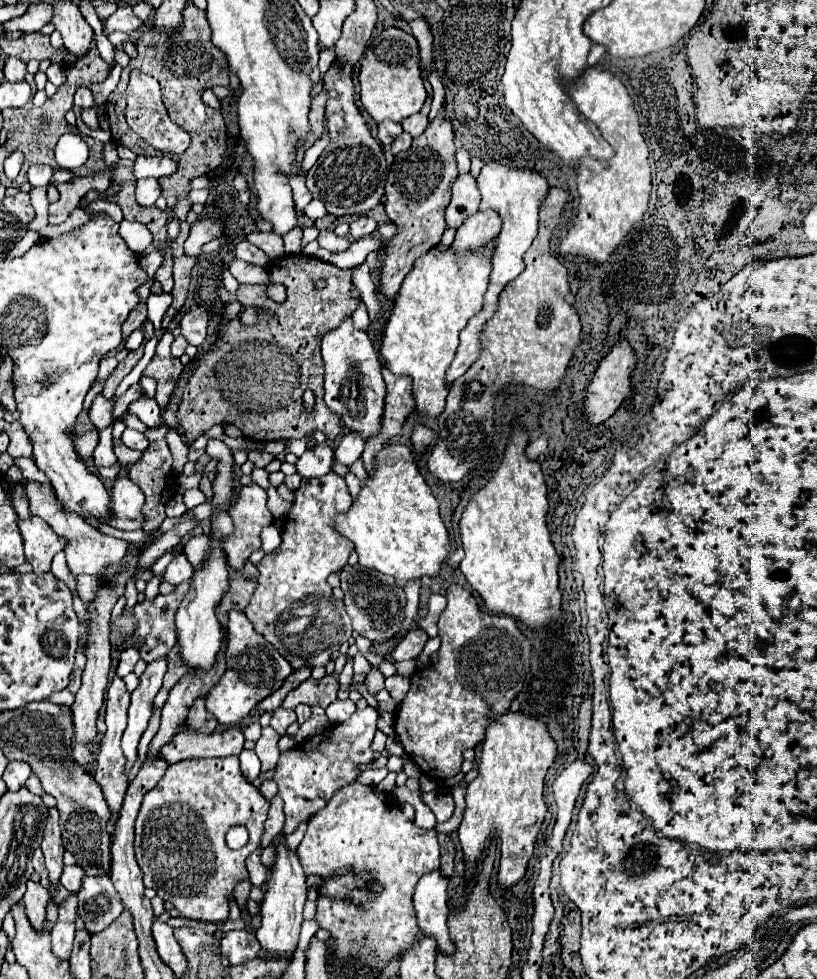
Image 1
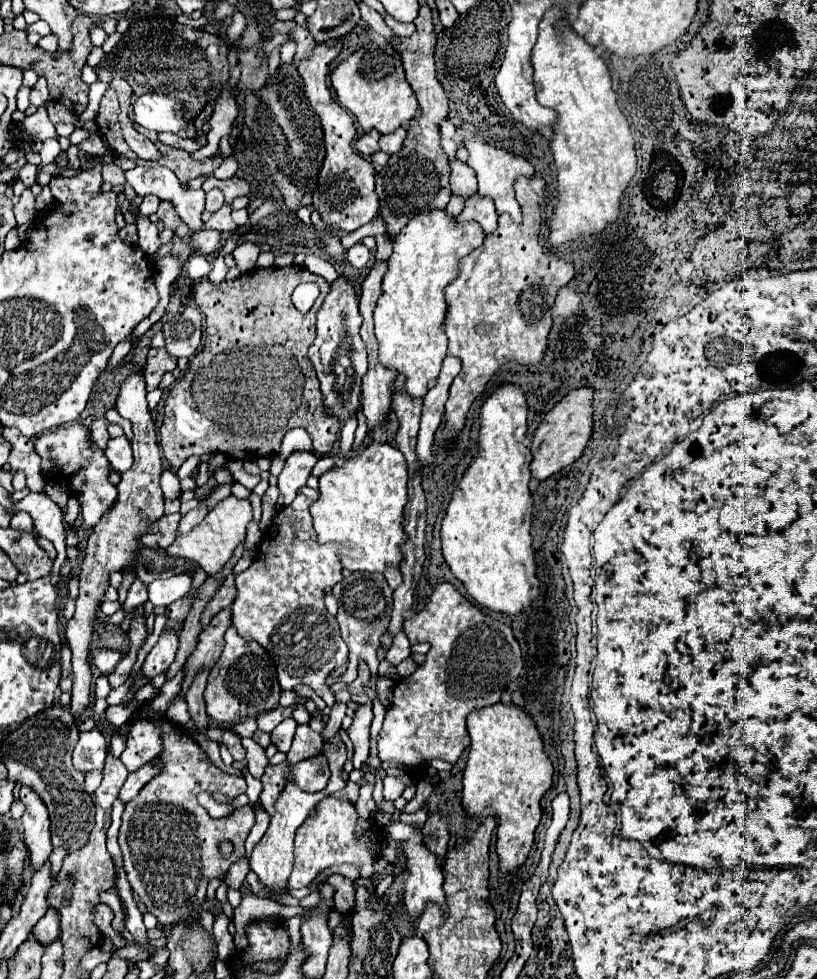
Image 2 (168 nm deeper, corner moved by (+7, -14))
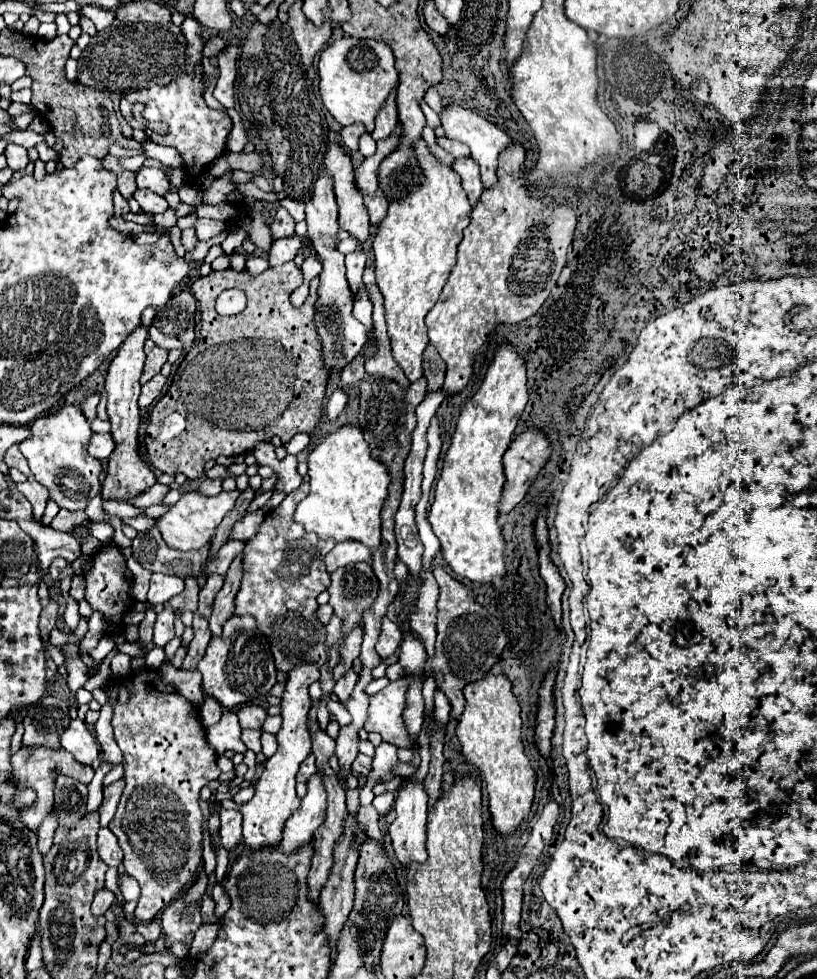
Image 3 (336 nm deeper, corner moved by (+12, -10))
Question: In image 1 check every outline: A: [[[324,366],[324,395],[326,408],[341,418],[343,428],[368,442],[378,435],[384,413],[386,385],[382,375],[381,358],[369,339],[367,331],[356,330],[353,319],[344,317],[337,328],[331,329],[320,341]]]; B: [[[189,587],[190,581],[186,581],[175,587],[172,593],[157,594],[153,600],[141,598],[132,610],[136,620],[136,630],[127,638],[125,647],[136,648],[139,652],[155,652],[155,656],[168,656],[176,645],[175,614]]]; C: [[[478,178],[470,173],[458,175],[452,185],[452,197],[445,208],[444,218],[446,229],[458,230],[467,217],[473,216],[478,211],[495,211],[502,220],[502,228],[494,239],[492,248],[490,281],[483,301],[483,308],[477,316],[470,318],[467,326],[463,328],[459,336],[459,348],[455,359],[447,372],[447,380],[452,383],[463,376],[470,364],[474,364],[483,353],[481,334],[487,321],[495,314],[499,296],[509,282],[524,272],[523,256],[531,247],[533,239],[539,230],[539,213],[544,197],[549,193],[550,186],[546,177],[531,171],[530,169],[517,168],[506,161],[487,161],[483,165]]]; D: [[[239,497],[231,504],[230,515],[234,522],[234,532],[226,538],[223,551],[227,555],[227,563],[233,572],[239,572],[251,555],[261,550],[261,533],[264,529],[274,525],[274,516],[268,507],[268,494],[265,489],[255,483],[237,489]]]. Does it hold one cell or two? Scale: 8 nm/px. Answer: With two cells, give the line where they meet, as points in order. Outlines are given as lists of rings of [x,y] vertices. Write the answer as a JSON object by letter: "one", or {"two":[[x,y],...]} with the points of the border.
{"A":"one","B":"one","C":{"two":[[476,179],[475,184],[480,194],[479,210]]},"D":"one"}

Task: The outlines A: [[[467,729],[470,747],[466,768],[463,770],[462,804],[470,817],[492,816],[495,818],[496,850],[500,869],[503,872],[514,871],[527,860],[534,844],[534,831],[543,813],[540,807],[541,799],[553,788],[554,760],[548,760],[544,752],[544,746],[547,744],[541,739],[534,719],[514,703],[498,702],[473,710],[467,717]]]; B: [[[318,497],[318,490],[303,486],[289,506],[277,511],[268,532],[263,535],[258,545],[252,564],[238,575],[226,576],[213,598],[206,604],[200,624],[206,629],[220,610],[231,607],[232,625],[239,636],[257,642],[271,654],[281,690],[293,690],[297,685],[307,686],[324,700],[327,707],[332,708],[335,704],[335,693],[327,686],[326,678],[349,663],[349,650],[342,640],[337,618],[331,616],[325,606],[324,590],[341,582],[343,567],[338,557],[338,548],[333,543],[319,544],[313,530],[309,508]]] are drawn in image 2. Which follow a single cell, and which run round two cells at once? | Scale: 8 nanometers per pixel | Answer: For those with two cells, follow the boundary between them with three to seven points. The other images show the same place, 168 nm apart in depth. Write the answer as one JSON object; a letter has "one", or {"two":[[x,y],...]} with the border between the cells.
{"A":"one","B":{"two":[[235,575],[234,585],[236,593],[231,606]]}}

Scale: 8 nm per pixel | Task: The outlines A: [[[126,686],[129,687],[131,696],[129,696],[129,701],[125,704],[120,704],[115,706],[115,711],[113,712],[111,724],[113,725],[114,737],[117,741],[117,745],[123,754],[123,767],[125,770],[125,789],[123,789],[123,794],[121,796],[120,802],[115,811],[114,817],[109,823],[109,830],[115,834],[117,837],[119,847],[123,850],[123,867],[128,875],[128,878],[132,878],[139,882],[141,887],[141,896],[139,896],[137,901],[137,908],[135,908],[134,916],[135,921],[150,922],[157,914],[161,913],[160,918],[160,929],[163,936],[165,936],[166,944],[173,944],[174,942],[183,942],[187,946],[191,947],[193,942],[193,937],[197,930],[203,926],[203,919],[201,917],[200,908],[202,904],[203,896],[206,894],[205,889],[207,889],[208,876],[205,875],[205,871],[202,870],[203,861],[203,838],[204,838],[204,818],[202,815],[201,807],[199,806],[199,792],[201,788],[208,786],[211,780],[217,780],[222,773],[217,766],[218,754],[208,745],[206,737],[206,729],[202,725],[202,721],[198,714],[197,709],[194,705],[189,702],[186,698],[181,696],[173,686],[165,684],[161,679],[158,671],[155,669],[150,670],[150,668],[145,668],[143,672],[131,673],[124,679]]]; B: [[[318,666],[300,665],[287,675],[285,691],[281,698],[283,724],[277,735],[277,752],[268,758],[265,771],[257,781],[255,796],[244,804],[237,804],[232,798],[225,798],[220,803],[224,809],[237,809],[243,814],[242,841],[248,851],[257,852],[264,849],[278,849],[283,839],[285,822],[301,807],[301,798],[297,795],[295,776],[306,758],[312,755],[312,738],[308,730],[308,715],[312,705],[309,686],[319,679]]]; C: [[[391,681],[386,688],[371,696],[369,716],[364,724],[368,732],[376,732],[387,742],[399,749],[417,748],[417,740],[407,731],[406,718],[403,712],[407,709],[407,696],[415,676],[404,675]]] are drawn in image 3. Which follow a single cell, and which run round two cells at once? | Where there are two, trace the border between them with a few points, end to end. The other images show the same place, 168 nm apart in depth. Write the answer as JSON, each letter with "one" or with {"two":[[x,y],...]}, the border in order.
{"A":{"two":[[201,869],[197,873],[193,884],[162,911]]},"B":"one","C":"one"}

